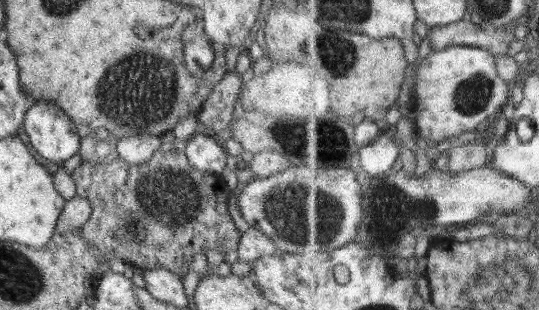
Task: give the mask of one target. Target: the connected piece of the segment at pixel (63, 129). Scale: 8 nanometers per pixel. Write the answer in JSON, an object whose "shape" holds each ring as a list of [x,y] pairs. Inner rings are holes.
{"shape":[[[35,101],[26,111],[24,127],[35,153],[51,163],[63,165],[80,151],[75,123],[51,101]]]}

